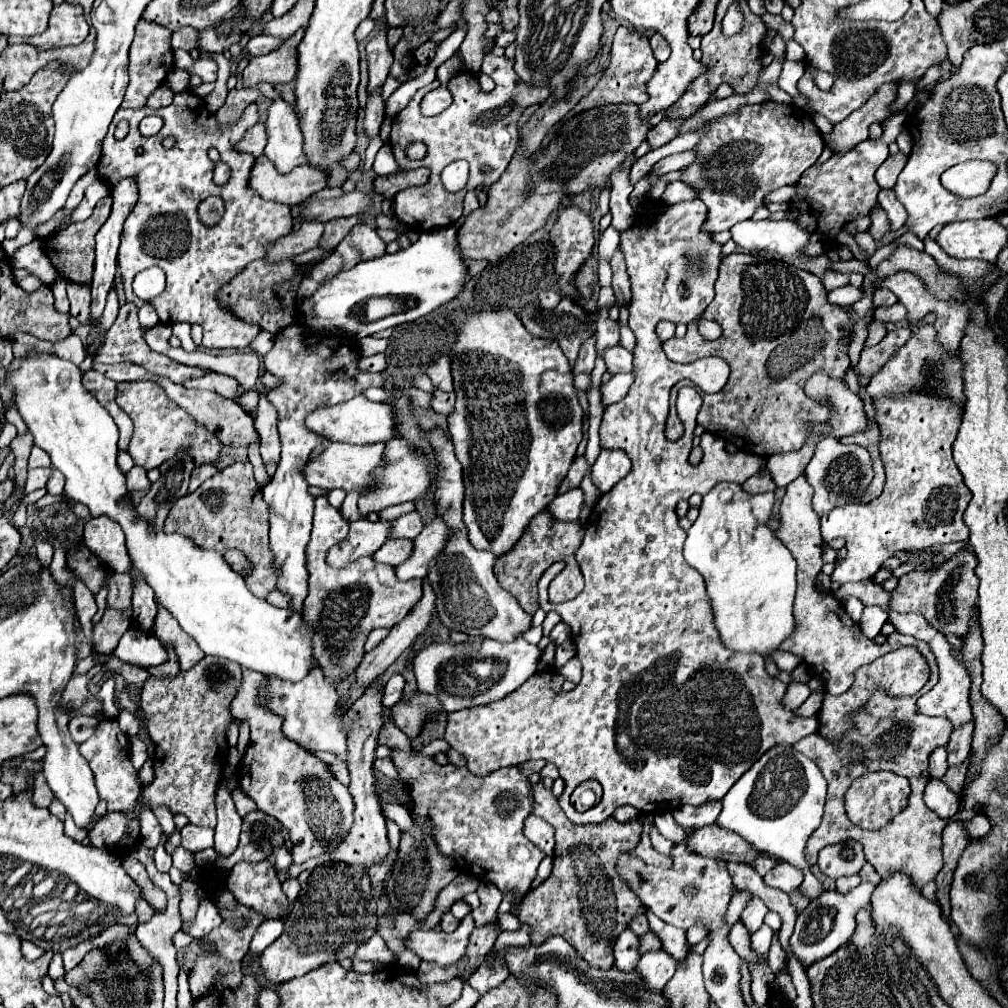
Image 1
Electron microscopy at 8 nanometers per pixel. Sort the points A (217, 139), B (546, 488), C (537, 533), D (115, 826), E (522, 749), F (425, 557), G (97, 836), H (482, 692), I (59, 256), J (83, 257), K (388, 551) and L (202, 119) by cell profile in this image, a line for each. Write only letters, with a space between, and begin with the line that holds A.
A L
B
C
D G
E
F
H
I J
K

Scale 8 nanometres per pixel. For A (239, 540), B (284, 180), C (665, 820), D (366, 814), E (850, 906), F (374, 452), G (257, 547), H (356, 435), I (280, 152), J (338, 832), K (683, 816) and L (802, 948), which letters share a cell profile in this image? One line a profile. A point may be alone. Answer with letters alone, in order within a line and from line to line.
A G
B
C
D
E L
F
H
I
J
K

